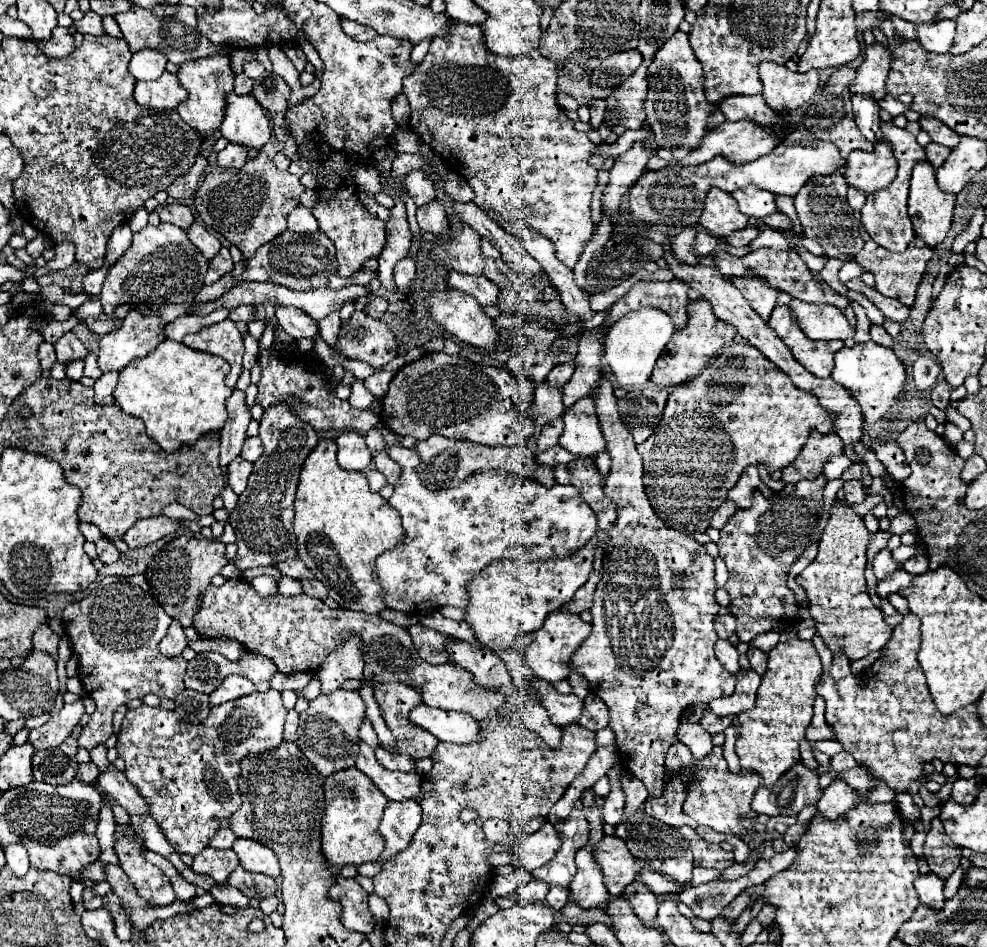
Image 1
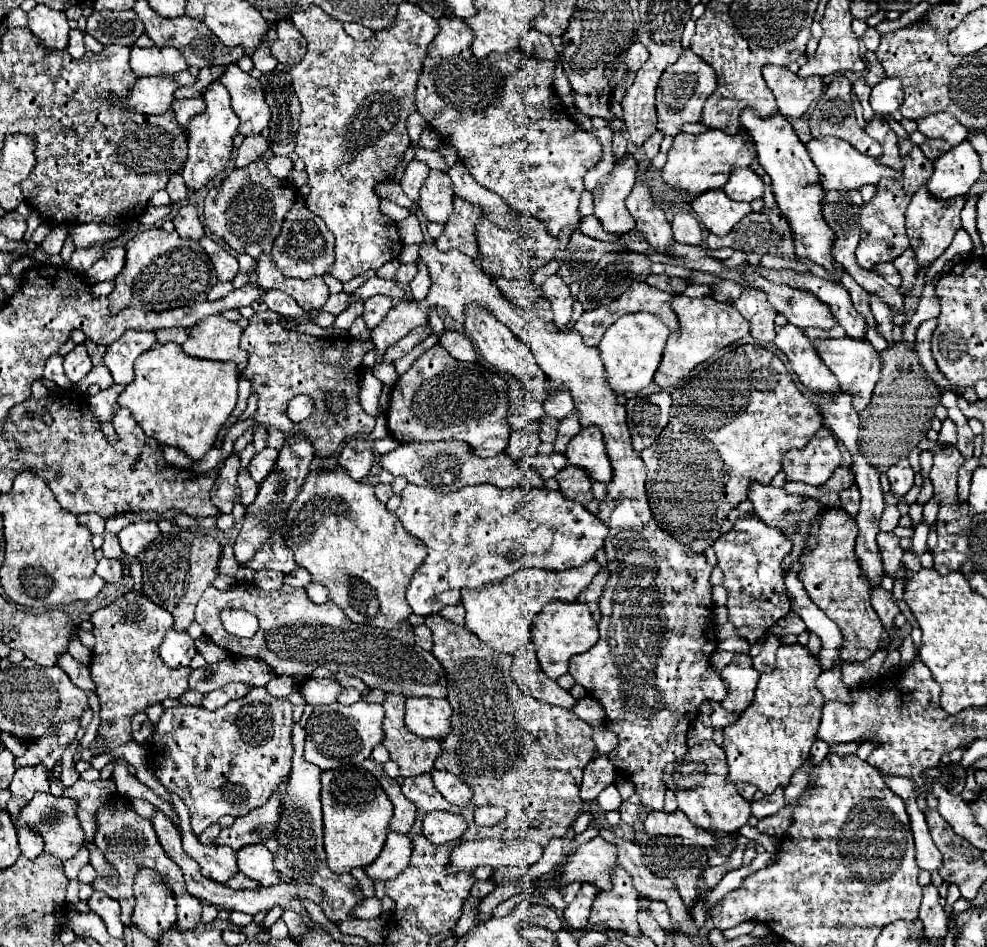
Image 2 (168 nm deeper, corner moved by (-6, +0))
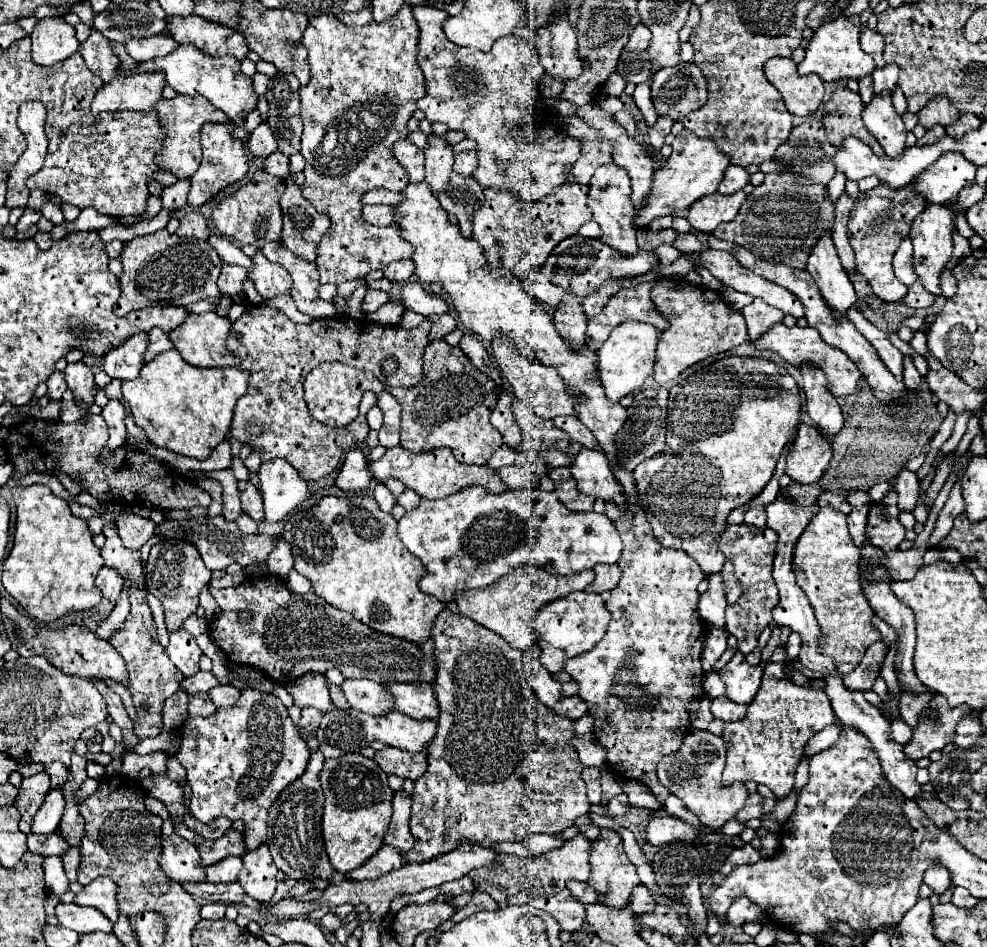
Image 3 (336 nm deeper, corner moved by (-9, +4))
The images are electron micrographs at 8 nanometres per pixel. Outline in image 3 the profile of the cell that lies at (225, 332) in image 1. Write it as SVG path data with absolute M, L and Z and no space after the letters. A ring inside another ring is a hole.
M215 312L205 314L189 314L187 320L169 332L175 350L181 352L183 360L193 366L239 366L241 358L235 356L227 348L227 336L231 332L231 320L227 316L219 316Z

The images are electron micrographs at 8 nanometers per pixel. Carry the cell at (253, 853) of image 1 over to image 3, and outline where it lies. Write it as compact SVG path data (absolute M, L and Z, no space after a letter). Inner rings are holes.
M261 844L259 848L245 852L239 882L251 898L259 902L269 902L271 896L275 894L277 872L279 870L271 860L267 844Z

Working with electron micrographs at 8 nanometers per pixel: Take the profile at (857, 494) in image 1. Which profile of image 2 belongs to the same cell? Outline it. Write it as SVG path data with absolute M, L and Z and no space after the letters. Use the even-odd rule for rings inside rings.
M854 484L854 486L850 486L848 490L842 490L842 492L838 494L838 498L840 498L840 502L842 502L842 510L844 510L850 518L854 518L854 516L858 514L858 506L860 506L858 486Z

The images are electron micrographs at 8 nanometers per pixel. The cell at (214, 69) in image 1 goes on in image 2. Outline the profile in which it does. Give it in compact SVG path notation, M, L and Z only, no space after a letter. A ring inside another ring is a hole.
M212 82L206 92L202 94L206 102L206 110L190 120L188 130L188 158L184 162L184 182L192 192L202 190L210 180L220 176L232 156L234 150L234 136L238 134L238 116L230 108L230 96L228 90L220 82Z

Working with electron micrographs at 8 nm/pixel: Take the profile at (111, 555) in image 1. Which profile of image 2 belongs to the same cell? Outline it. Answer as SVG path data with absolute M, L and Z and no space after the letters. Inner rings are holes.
M102 558L96 566L96 574L106 582L120 582L122 580L122 564L118 560Z

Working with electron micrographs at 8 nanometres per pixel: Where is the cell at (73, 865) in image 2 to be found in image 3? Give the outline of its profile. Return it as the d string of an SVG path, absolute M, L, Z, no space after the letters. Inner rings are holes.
M55 832L49 836L37 836L37 834L29 834L29 850L33 854L43 854L43 856L63 856L71 846L61 840Z

